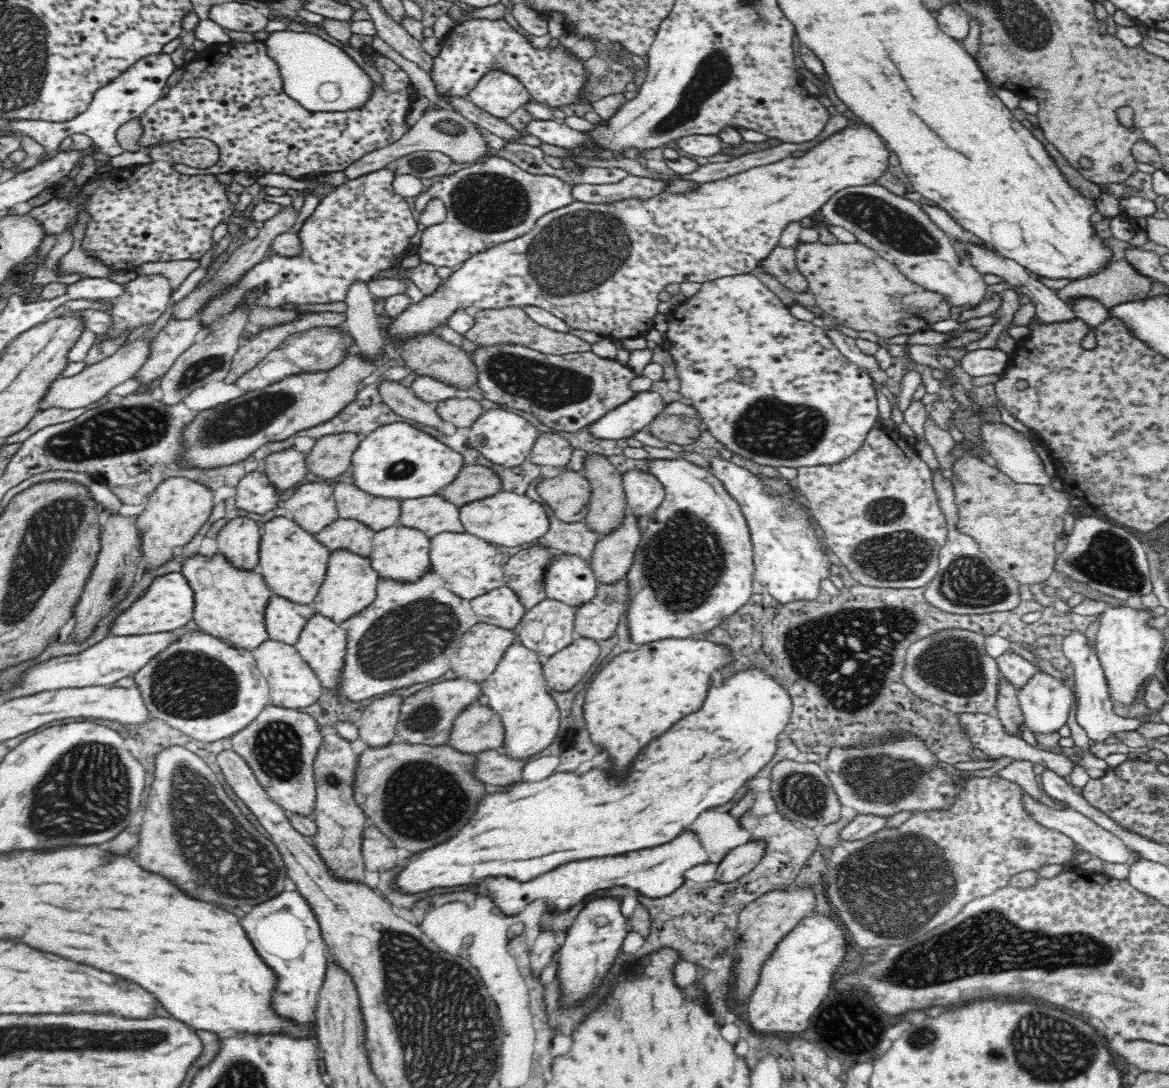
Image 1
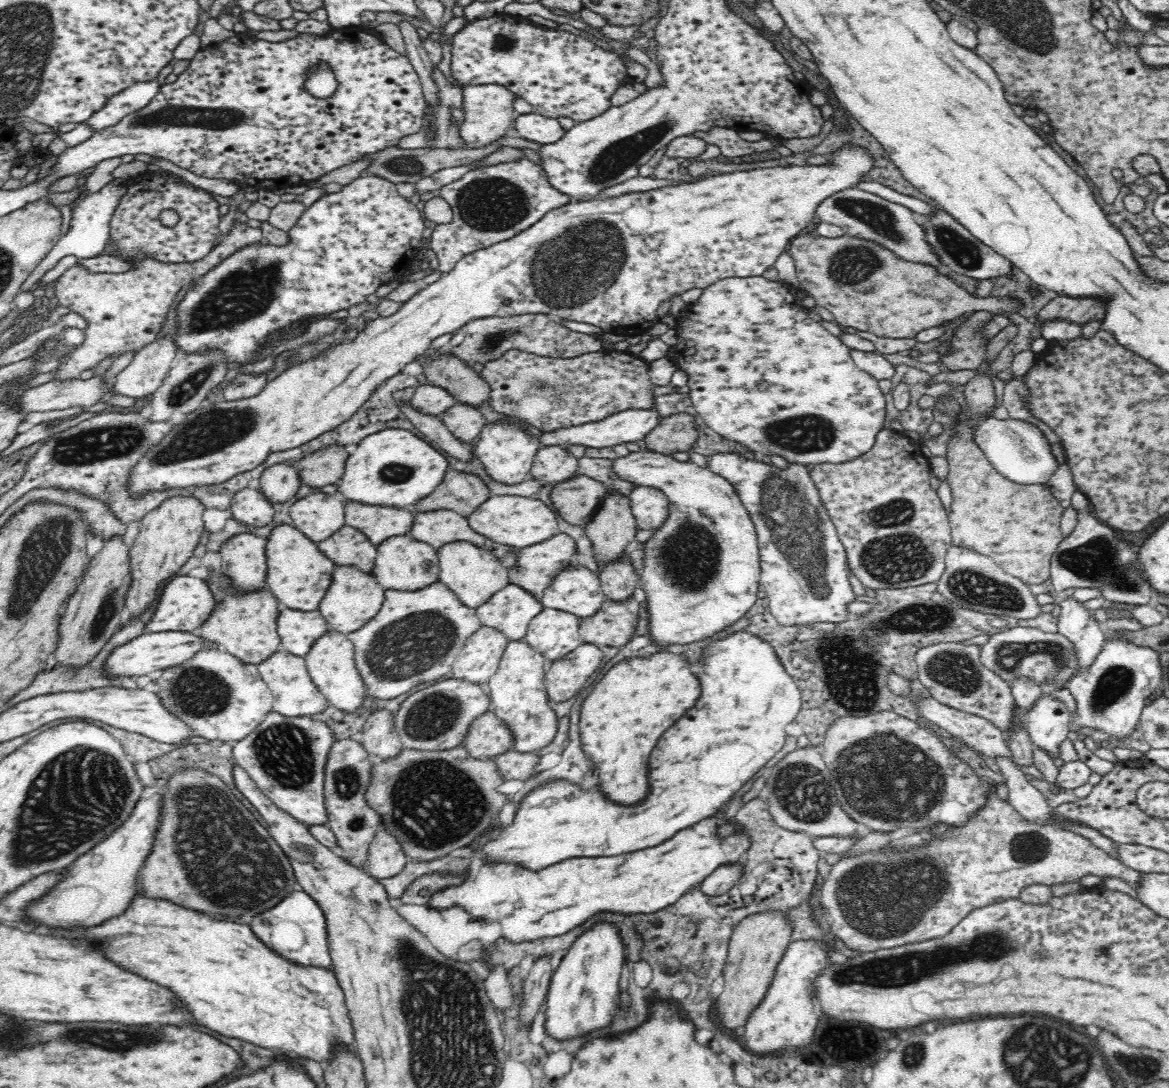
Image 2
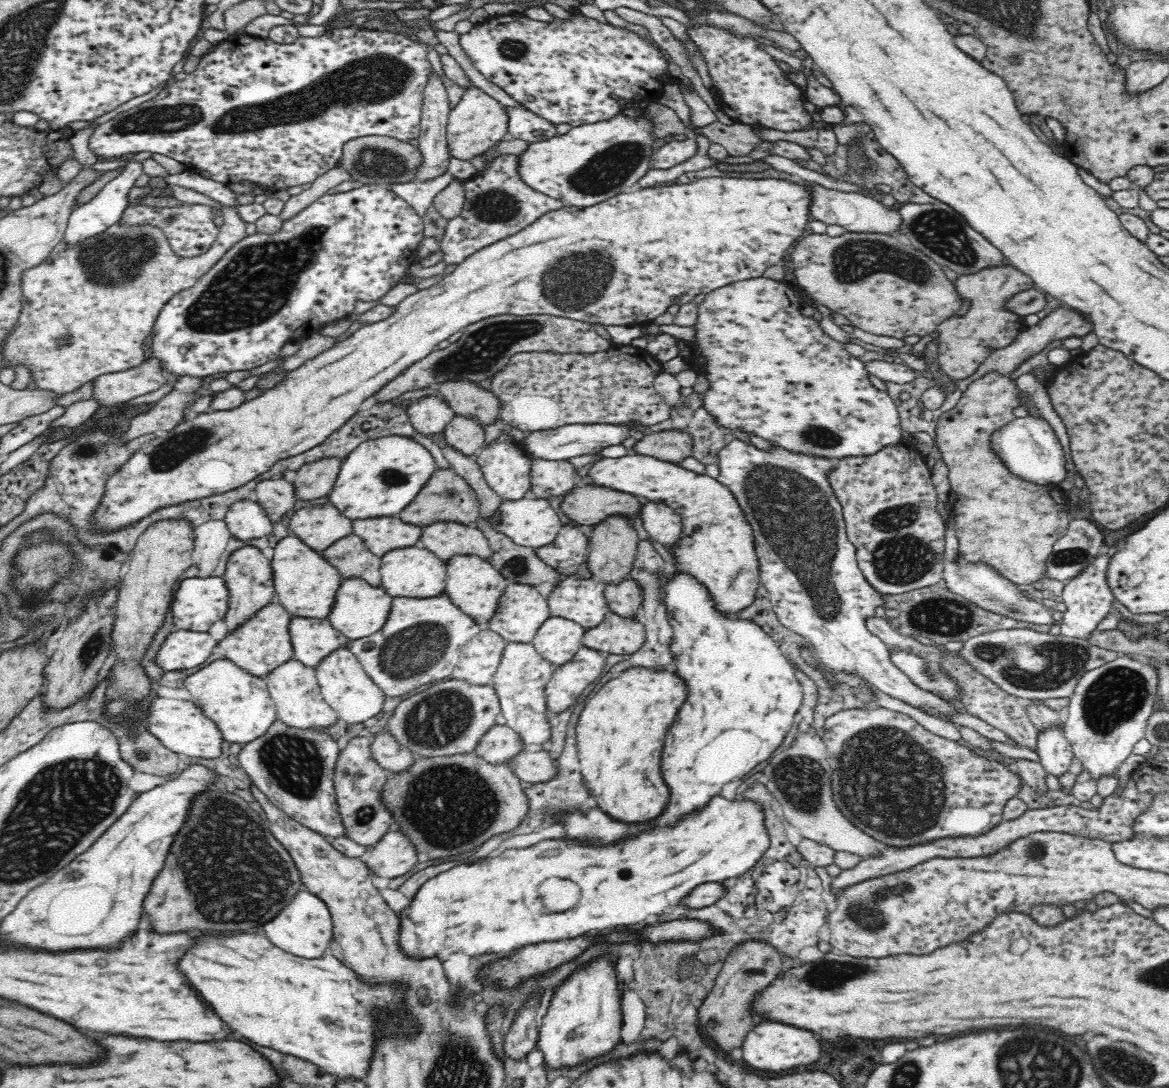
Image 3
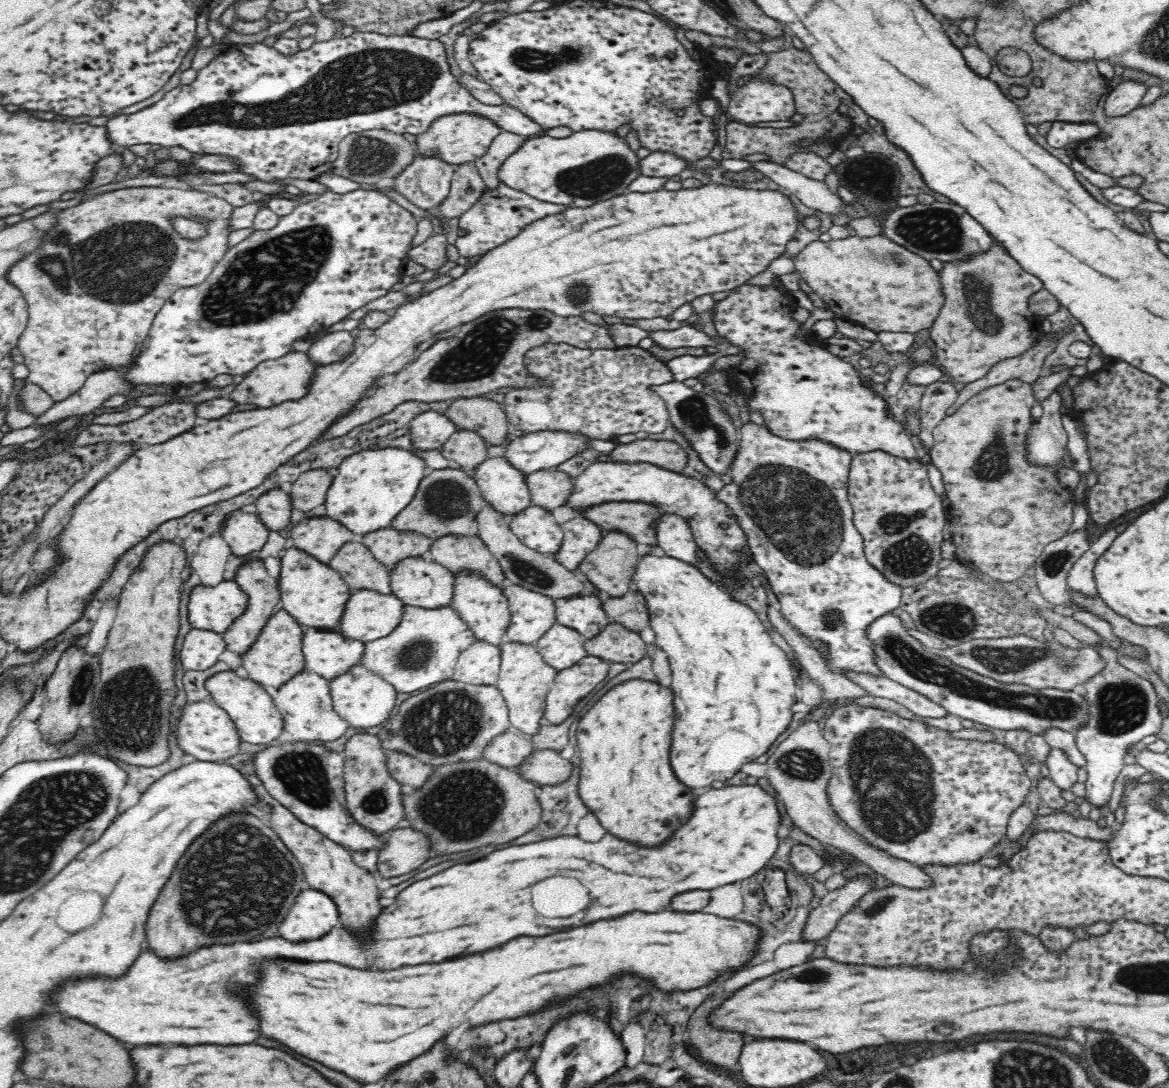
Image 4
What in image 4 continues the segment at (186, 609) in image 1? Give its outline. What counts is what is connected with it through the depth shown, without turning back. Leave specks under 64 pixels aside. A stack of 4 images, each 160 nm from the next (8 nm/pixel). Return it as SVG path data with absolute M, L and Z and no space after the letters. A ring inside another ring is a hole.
M222 580L216 586L200 583L190 591L187 621L192 629L223 634L246 606L248 596L236 581Z

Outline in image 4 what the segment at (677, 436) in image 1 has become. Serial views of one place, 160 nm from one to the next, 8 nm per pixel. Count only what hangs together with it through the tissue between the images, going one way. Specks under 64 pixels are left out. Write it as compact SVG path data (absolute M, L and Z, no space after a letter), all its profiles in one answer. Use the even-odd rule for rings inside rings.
M636 439L627 444L618 444L610 455L600 455L598 462L651 462L666 470L682 472L687 466L688 455L671 440Z

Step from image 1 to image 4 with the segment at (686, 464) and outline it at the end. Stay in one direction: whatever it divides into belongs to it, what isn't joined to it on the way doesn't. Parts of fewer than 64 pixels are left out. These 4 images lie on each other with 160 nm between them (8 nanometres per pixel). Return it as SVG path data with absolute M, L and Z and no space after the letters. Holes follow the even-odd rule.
M598 462L591 463L585 470L574 478L574 488L568 499L568 506L572 510L584 511L588 506L599 505L602 502L645 502L658 506L662 512L680 516L688 522L691 528L696 546L702 550L715 573L720 577L721 588L727 590L739 590L742 580L738 577L743 575L743 568L747 565L748 543L746 533L742 530L740 523L729 506L722 502L717 493L710 489L698 478L692 478L682 472L666 470L664 467L656 466L651 462Z

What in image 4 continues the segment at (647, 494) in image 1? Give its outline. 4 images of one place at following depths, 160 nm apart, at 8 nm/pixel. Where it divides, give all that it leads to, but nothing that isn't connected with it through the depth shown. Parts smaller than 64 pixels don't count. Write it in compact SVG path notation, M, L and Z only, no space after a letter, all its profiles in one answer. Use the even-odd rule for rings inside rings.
M663 512L656 520L654 534L661 554L687 563L698 560L698 547L684 518Z

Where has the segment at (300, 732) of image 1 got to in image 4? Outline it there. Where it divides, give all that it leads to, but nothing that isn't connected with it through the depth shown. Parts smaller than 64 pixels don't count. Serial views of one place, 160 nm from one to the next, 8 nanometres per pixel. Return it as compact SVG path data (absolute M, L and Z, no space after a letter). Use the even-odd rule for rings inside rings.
M275 741L252 757L252 769L264 789L304 824L311 826L346 850L370 851L385 843L380 835L354 822L344 798L344 757L325 746L303 741Z

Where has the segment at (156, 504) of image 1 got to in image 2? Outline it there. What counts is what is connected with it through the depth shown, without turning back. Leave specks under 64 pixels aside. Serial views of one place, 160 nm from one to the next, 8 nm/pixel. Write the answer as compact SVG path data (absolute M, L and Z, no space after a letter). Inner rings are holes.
M174 491L160 506L148 512L141 520L136 540L129 548L132 584L127 592L125 605L130 614L144 614L150 604L156 602L158 588L164 586L174 572L178 572L192 556L205 530L203 513L205 506L183 491Z

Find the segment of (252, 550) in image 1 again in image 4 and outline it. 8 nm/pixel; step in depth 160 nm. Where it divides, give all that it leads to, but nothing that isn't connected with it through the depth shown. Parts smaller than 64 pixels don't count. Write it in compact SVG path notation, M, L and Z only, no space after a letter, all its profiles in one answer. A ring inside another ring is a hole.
M250 558L250 560L240 564L233 580L240 585L240 589L248 596L248 606L235 621L232 621L232 624L228 626L228 630L222 635L227 648L232 652L236 652L236 654L242 654L242 652L248 650L249 646L252 646L252 642L258 638L260 630L264 628L264 624L272 616L274 607L280 604L280 592L278 581L268 574L262 559Z

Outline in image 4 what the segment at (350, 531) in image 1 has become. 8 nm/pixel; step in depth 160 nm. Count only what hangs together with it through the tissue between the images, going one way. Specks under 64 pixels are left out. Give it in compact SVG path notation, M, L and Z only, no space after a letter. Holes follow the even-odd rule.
M358 539L340 546L328 565L340 573L351 590L366 588L389 593L389 568L376 560Z

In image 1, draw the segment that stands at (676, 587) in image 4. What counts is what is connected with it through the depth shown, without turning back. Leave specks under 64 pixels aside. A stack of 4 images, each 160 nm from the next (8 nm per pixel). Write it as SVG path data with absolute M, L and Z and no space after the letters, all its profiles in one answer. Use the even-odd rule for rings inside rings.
M745 670L720 686L709 686L702 710L682 718L668 732L652 740L632 762L624 778L616 776L614 766L606 760L602 766L576 776L574 772L556 772L540 782L518 782L510 790L486 794L476 814L450 840L416 852L400 870L394 884L404 894L416 894L430 888L448 888L470 884L488 876L508 876L528 882L572 860L616 856L640 848L660 846L684 832L704 810L732 800L736 790L766 766L777 750L776 736L782 733L792 715L792 702L784 688L768 678L762 670Z

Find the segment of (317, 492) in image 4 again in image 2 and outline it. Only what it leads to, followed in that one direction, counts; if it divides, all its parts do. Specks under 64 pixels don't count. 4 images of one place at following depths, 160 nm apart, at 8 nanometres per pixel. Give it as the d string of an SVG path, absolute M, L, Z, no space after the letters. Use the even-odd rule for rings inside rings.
M328 444L294 462L301 482L309 489L318 490L326 484L336 483L345 471L345 462L352 452L351 447Z

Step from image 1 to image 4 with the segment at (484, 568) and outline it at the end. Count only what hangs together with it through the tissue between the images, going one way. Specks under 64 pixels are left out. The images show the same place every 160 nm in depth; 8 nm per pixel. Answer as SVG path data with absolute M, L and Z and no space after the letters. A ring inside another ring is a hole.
M471 570L454 573L454 592L450 605L456 609L460 618L472 629L477 640L485 640L490 644L502 645L502 636L510 624L508 599L503 593L502 586L492 584L483 574Z

